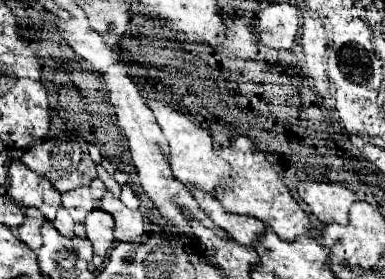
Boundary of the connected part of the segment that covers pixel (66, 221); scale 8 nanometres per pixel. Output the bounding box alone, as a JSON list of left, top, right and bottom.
[52,211,74,239]

